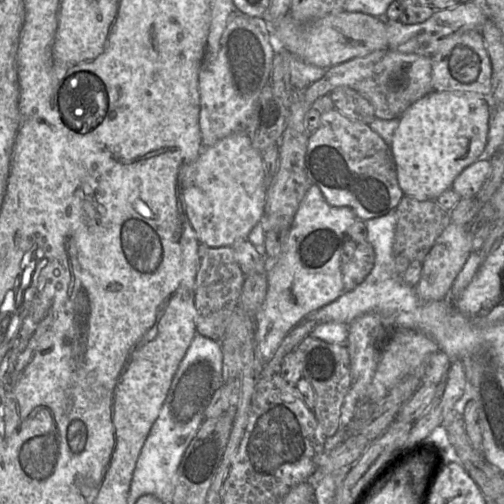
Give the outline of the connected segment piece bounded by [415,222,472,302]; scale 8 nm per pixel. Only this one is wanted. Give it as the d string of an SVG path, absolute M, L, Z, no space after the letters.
M451 222L423 260L421 278L415 287L418 298L423 302L448 299L452 285L471 252L471 235L467 227Z

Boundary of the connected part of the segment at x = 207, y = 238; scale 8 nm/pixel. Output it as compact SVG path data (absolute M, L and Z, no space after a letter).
M245 131L233 133L221 139L213 146L203 148L198 158L186 167L182 179L181 193L186 215L200 244L206 245L210 248L232 247L236 242L247 240L250 232L262 220L265 213L267 188L265 183L265 170L262 154L253 147L251 139Z

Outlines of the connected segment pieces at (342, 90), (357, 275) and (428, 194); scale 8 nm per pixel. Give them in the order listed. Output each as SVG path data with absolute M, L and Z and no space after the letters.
M338 87L329 95L335 109L347 118L367 125L376 119L372 104L359 92L348 87Z
M368 242L356 246L353 258L347 264L342 264L342 279L344 292L351 292L361 284L373 269L375 252Z
M432 91L416 102L414 102L400 117L399 126L397 127L390 150L393 156L393 160L396 167L396 174L399 187L404 193L404 196L409 196L420 201L431 200L434 201L441 193L451 189L452 183L455 178L469 165L479 160L487 143L488 131L489 131L489 117L491 110L491 102L489 97L478 95L475 93L463 93L463 92L439 92Z

